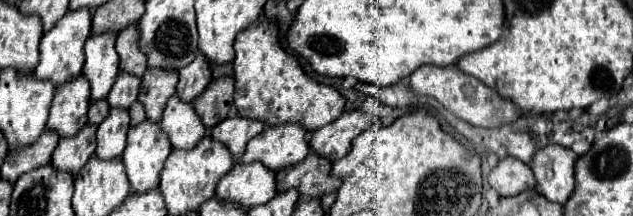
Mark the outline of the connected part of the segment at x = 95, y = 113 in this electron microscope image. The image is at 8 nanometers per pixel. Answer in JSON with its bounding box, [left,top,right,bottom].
[87,100,109,126]

